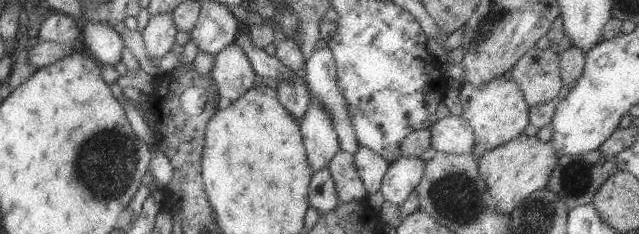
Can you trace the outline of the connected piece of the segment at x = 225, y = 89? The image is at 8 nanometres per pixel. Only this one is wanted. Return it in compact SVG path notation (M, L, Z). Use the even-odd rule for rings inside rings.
M233 42L213 56L209 77L216 85L219 96L235 101L254 84L256 73L243 50Z

